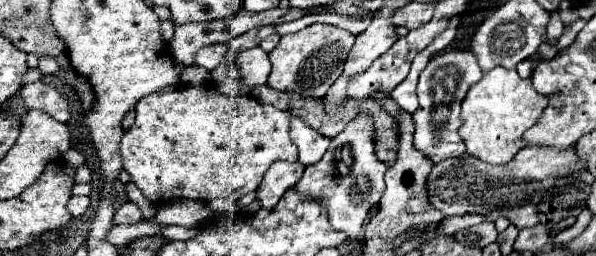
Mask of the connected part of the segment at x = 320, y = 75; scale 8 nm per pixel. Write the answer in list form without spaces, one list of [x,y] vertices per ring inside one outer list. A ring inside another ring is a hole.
[[[312,24],[296,34],[282,36],[280,44],[268,54],[272,62],[272,74],[268,86],[282,92],[294,92],[306,98],[324,98],[334,80],[342,74],[348,52],[354,44],[354,36],[336,26]]]

